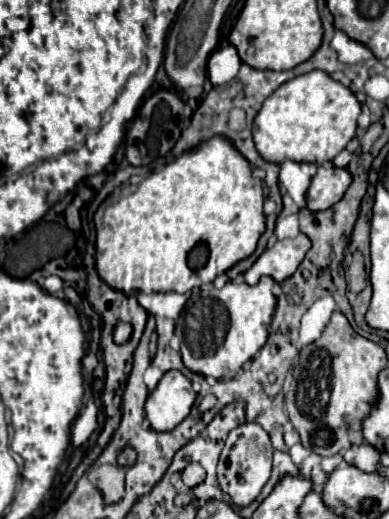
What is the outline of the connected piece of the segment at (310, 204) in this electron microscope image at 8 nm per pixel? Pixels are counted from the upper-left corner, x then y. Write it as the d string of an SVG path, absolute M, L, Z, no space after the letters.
M320 165L306 193L306 207L310 211L330 209L334 203L338 203L344 197L350 183L352 183L352 175L348 173L348 169Z

